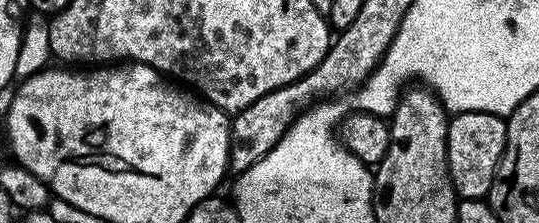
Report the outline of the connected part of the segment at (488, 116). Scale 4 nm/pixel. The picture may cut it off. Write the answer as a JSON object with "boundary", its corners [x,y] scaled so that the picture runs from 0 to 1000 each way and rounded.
{"boundary":[[[857,498],[835,529],[829,596],[833,789],[855,892],[900,892],[905,879],[929,695],[937,682],[937,556],[931,520],[902,498]]]}

